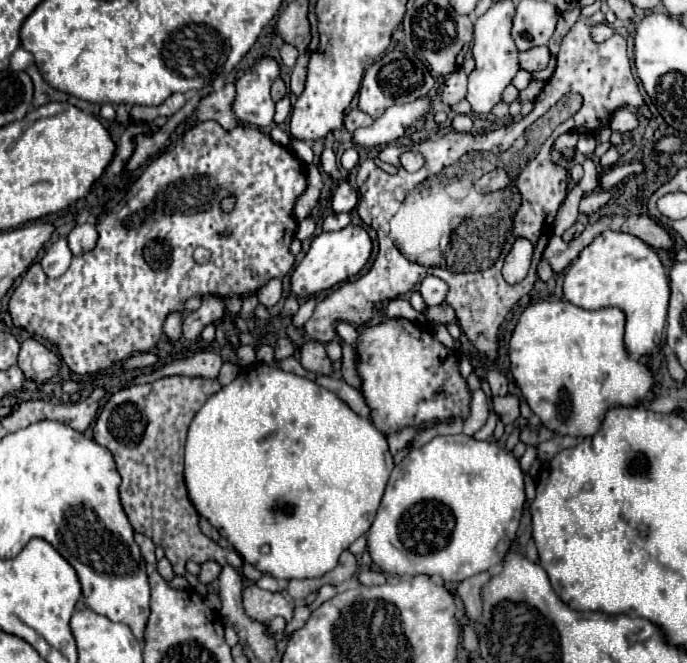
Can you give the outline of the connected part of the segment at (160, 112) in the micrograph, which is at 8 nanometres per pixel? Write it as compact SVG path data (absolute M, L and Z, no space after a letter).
M173 94L161 106L155 108L155 114L157 116L173 116L183 104L185 104L185 96L183 94Z

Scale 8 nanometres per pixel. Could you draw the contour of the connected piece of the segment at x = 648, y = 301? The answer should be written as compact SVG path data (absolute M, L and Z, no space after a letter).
M617 230L601 232L569 266L565 274L565 282L563 282L563 294L571 304L585 310L599 310L607 306L621 308L627 316L625 346L629 354L651 354L661 344L665 318L667 318L667 304L669 304L669 282L667 282L667 272L659 254L641 238L627 232L617 232Z

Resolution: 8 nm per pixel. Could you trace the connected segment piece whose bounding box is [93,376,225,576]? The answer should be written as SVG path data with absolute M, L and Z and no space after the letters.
M169 376L149 384L131 384L115 392L97 416L93 438L97 444L111 450L117 472L121 474L121 504L135 532L149 536L155 546L165 550L177 576L185 576L185 562L197 552L197 562L225 562L225 550L203 536L197 522L199 514L187 494L169 490L187 490L183 480L183 448L189 424L207 402L209 396L221 390L217 380Z

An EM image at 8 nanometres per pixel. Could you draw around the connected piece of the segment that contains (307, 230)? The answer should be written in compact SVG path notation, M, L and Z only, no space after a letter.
M305 218L299 222L299 230L297 230L297 238L299 240L305 240L305 238L311 238L315 232L315 218Z

